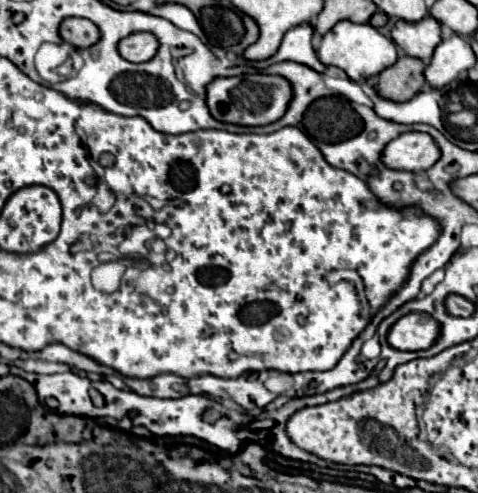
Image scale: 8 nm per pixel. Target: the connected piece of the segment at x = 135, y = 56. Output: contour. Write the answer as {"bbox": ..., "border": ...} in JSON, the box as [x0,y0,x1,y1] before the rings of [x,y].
{"bbox":[118,32,158,62],"border":[[[136,32],[118,42],[118,54],[128,62],[148,62],[158,52],[158,40],[150,32]]]}

